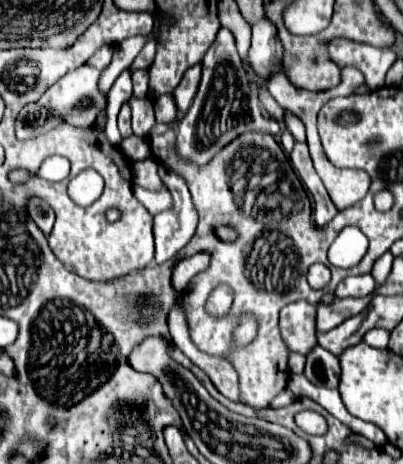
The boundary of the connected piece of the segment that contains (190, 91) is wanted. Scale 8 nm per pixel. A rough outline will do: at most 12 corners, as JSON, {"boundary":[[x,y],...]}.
{"boundary":[[202,66],[184,74],[172,92],[180,116],[186,114],[196,96]]}

